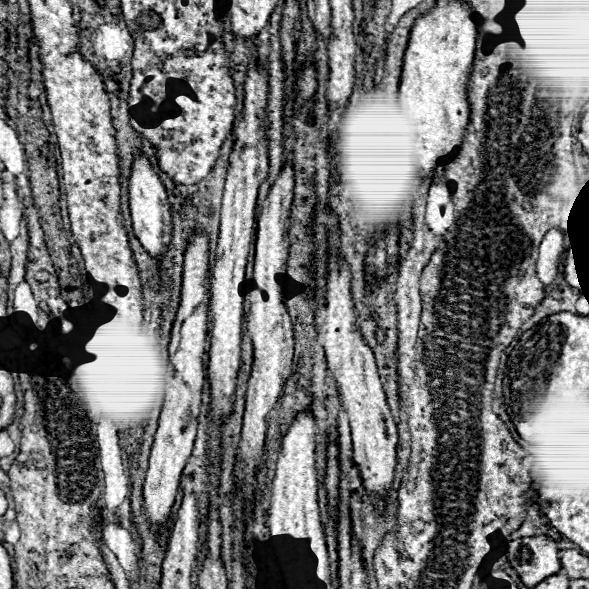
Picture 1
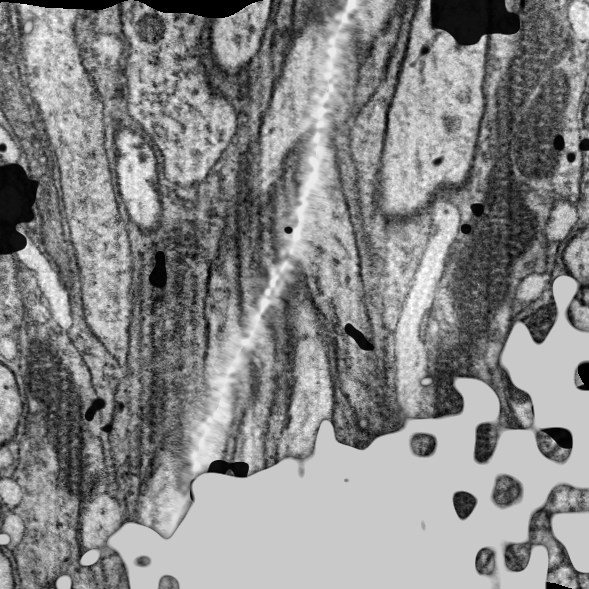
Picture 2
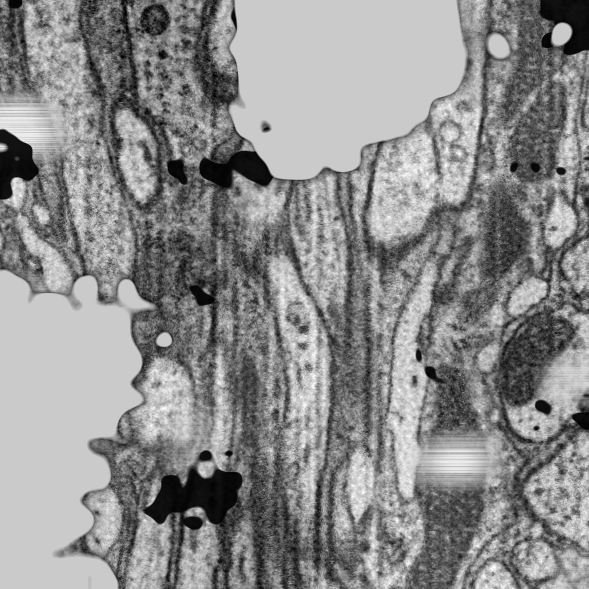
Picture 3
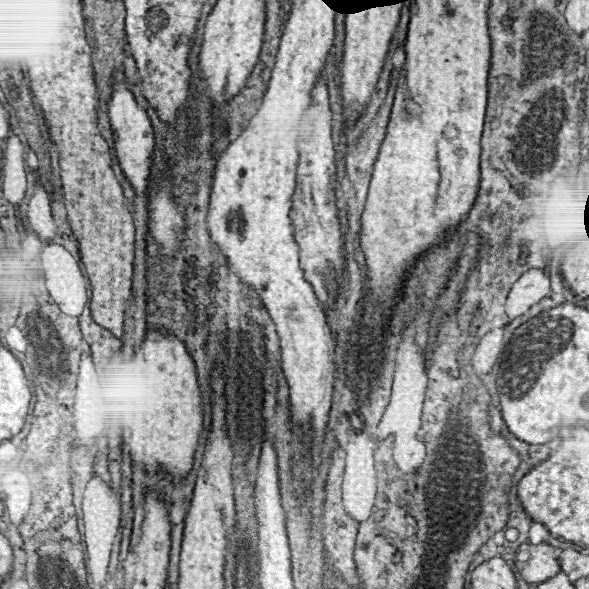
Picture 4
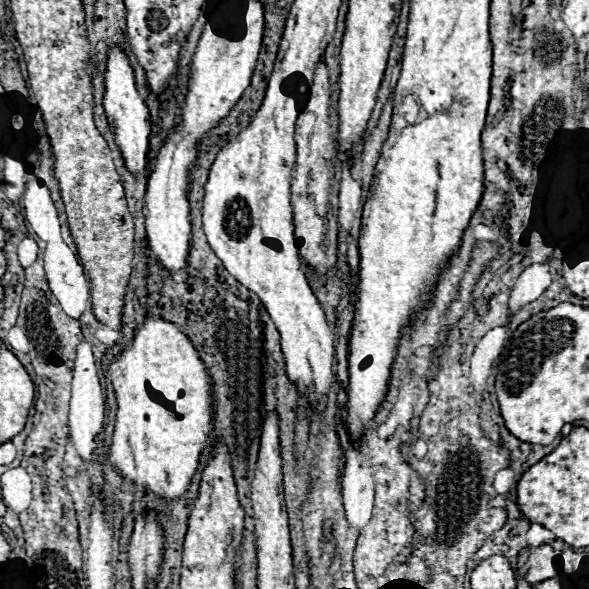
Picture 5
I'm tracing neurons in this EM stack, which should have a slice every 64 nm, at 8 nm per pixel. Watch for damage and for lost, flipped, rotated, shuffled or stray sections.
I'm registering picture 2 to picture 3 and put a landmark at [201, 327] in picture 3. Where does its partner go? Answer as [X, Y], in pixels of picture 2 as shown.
[198, 336]

